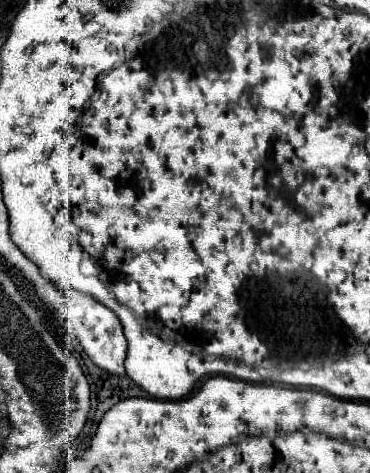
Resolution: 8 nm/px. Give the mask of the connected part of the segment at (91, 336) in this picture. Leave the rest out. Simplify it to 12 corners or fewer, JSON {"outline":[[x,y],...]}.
{"outline":[[71,291],[63,327],[107,373],[125,375],[119,317]]}

